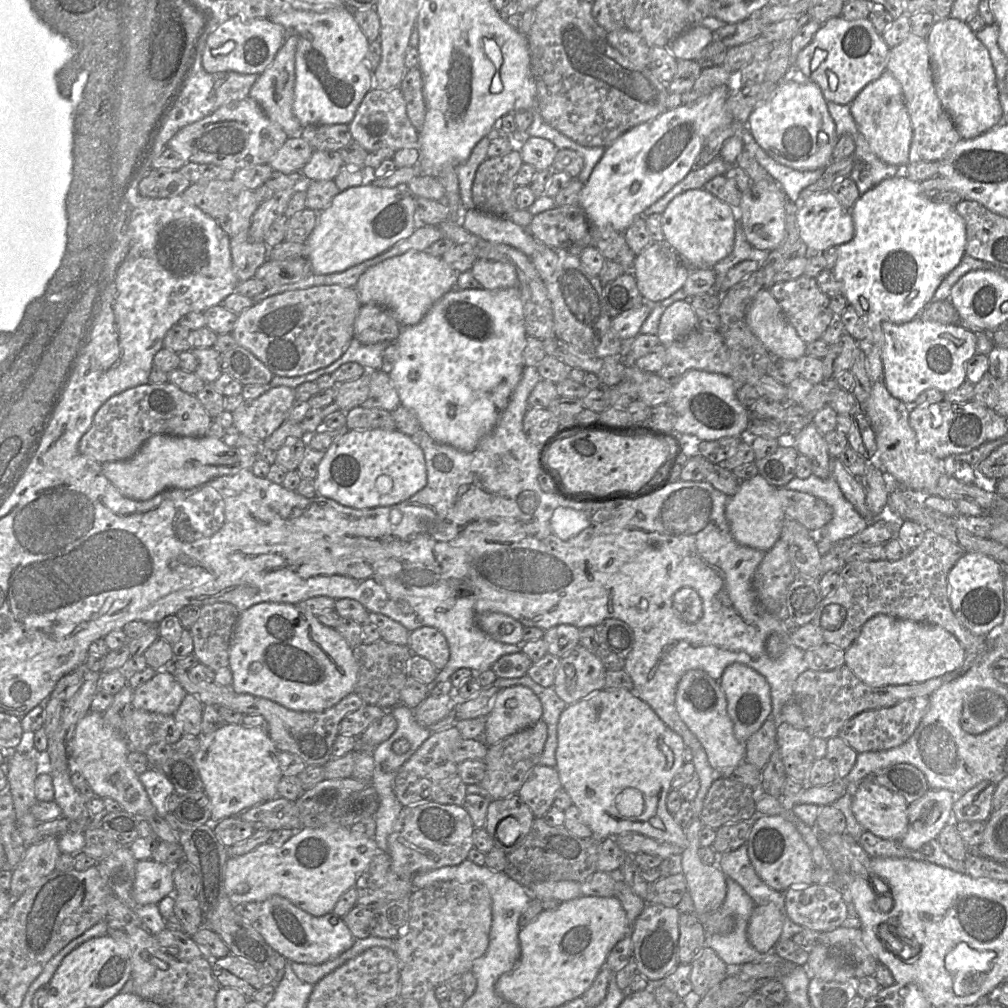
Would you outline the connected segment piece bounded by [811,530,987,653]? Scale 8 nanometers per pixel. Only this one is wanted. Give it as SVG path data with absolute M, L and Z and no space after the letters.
M926 530L922 543L910 553L896 561L854 561L847 563L839 572L838 587L834 593L823 598L818 611L811 621L821 630L826 644L847 650L861 633L863 625L878 614L911 620L920 623L939 625L953 634L966 650L966 653L976 653L985 649L987 638L973 634L956 618L948 597L948 575L956 562L965 554L965 550L951 540Z

